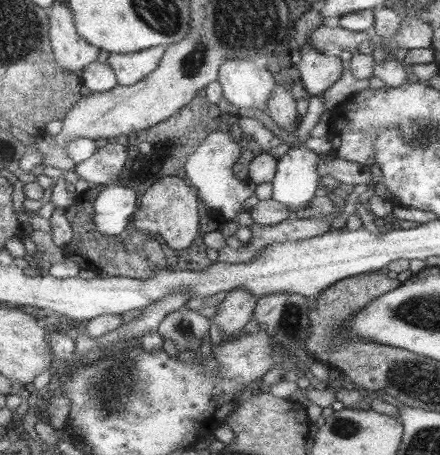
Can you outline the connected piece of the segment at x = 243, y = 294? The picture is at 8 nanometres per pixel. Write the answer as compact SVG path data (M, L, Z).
M245 287L233 289L220 303L219 312L214 316L214 323L222 337L235 337L241 334L251 319L254 318L256 297Z

